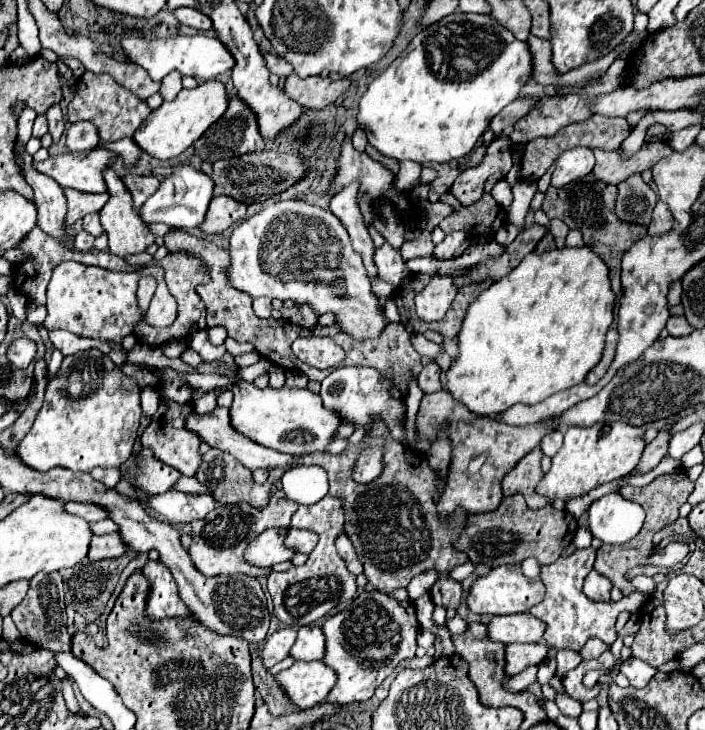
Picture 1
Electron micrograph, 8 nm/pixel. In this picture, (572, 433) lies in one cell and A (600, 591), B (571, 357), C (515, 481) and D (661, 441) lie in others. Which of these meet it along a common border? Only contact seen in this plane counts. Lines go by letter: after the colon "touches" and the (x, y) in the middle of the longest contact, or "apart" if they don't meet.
A: apart
B: apart
C: touches (539, 493)
D: touches (639, 459)

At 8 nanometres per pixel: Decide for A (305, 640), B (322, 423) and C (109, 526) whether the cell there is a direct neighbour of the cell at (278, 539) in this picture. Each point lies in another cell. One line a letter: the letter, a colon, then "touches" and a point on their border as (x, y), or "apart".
A: apart
B: apart
C: apart

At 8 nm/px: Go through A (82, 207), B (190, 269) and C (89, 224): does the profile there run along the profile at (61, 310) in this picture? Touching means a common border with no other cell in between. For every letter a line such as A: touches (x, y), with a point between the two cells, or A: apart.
A: apart
B: touches (171, 296)
C: apart

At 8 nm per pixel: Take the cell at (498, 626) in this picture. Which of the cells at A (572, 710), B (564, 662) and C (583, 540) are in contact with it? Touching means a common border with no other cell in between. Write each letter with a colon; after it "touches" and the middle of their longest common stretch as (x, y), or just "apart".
A: apart
B: apart
C: apart

